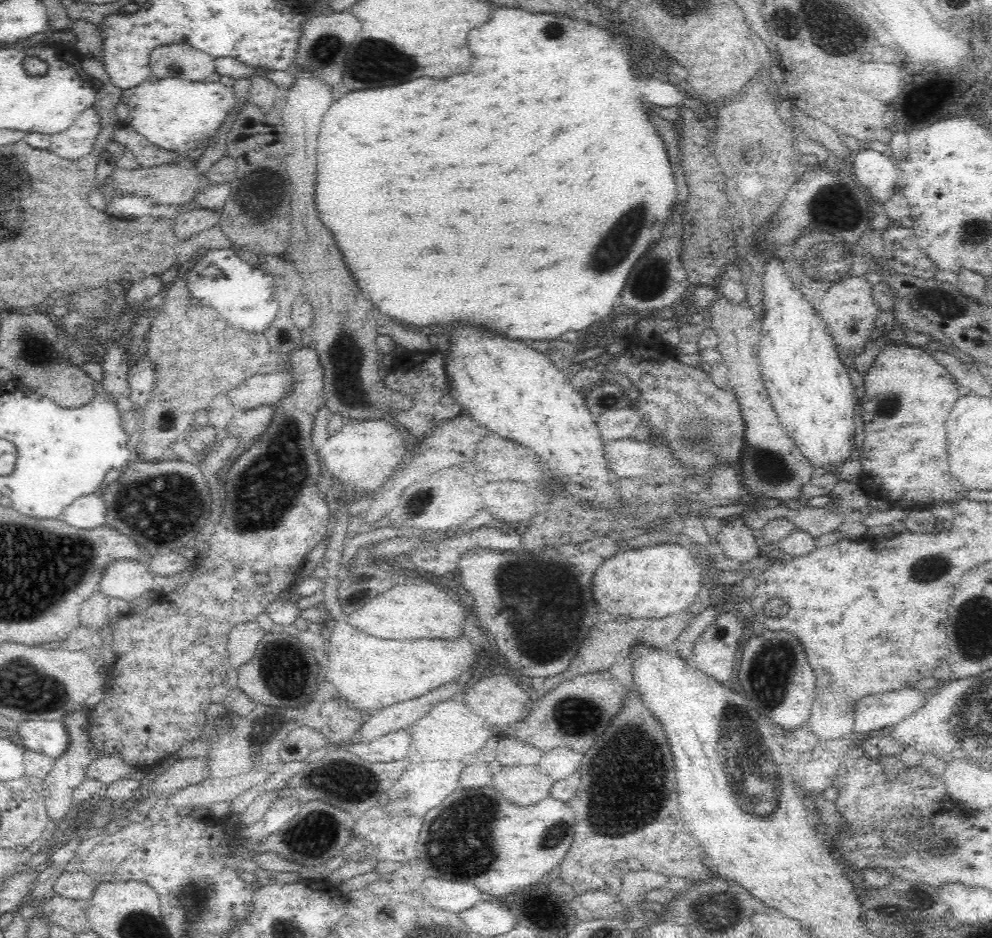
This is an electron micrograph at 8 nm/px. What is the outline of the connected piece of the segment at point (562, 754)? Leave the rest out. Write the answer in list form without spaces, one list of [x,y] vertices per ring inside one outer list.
[[[554,748],[550,752],[546,752],[540,760],[540,764],[537,764],[542,774],[550,776],[554,782],[566,778],[568,774],[576,772],[582,764],[583,756],[576,754],[574,750],[570,748]]]

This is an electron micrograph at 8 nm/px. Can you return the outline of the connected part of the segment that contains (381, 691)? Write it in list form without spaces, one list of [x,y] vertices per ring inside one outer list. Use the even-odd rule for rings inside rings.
[[[338,621],[334,632],[328,631],[326,652],[330,668],[326,667],[325,678],[332,682],[356,709],[376,712],[376,708],[390,706],[394,702],[418,698],[435,688],[455,681],[458,674],[474,666],[480,654],[479,647],[472,645],[467,637],[448,640],[378,640],[362,634],[350,624]]]

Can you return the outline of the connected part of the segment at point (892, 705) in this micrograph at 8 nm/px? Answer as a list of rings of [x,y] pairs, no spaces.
[[[910,686],[865,696],[855,704],[853,730],[865,735],[871,730],[892,727],[922,708],[930,693]]]

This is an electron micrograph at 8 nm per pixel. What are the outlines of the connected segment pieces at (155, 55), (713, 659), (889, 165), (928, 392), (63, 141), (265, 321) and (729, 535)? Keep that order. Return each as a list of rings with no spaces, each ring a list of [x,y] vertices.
[[[187,44],[155,48],[150,55],[151,76],[183,78],[192,82],[204,81],[214,70],[215,58]]]
[[[734,609],[718,610],[717,618],[693,645],[693,663],[718,682],[728,682],[734,674],[734,654],[738,650],[744,621]]]
[[[872,149],[855,152],[847,170],[868,191],[870,200],[874,197],[880,205],[896,192],[894,184],[897,174],[894,160],[889,153]]]
[[[900,343],[886,346],[867,374],[863,374],[866,386],[866,400],[888,400],[888,402],[862,401],[862,420],[866,440],[860,448],[859,460],[862,473],[859,483],[868,496],[886,498],[888,502],[900,508],[916,508],[916,506],[932,506],[940,502],[948,502],[956,498],[960,486],[952,480],[948,472],[948,446],[946,446],[946,418],[958,400],[958,382],[949,371],[933,360],[931,354],[921,348]]]
[[[93,106],[82,110],[68,130],[52,135],[48,150],[58,158],[75,161],[89,155],[100,136],[101,118]]]
[[[230,249],[209,250],[196,264],[183,268],[192,298],[220,312],[230,326],[242,326],[250,332],[264,332],[278,312],[278,294],[272,286],[272,278],[266,276],[263,267],[254,268]]]
[[[732,521],[721,525],[716,536],[722,553],[733,561],[745,563],[760,554],[759,539],[753,535],[753,529],[744,525],[742,521]]]

